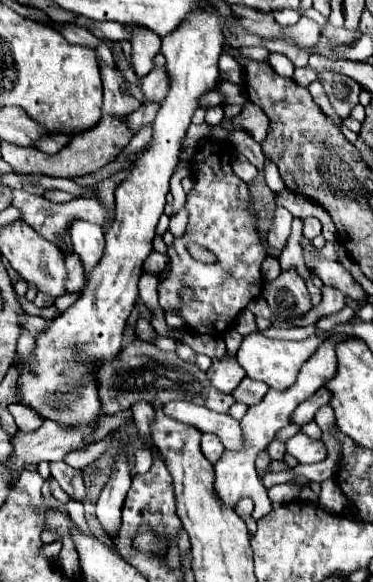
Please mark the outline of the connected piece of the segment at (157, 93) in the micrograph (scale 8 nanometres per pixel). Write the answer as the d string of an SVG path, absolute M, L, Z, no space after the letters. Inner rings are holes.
M154 68L148 76L138 78L138 88L142 90L146 102L162 102L168 92L168 76L164 74L164 68Z

